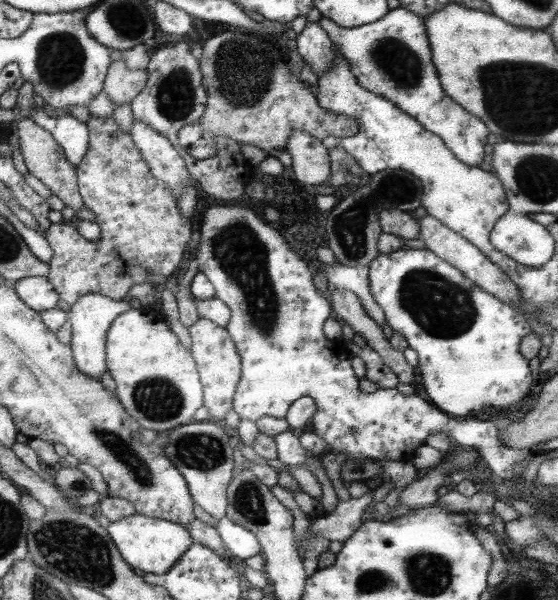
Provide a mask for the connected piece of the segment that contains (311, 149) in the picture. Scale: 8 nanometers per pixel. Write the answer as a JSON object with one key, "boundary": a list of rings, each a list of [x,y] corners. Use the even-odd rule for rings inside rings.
{"boundary":[[[297,132],[293,134],[287,150],[293,156],[295,176],[303,186],[331,186],[331,150],[323,144],[323,140],[313,138],[309,132]]]}

